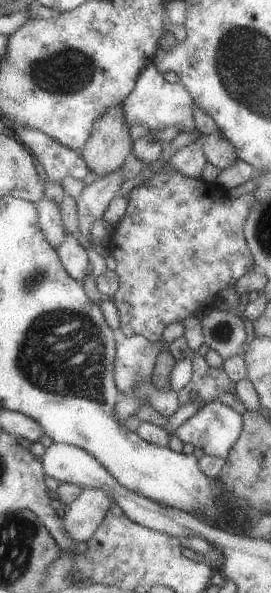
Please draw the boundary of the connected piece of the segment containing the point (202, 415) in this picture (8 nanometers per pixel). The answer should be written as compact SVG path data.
M218 401L206 403L170 436L190 442L206 455L226 459L243 425L239 411Z

